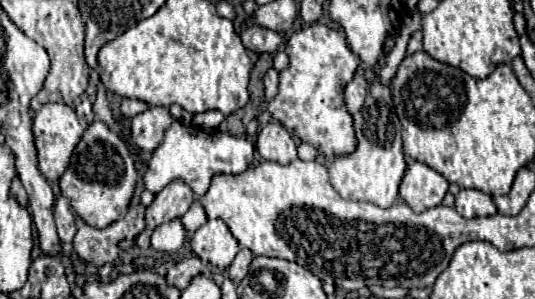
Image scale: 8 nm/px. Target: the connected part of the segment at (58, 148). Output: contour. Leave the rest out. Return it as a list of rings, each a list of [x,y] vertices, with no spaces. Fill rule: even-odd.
[[[46,103],[34,117],[34,139],[38,151],[38,169],[48,181],[56,181],[68,167],[76,143],[80,141],[84,129],[78,123],[76,111],[62,103]]]

